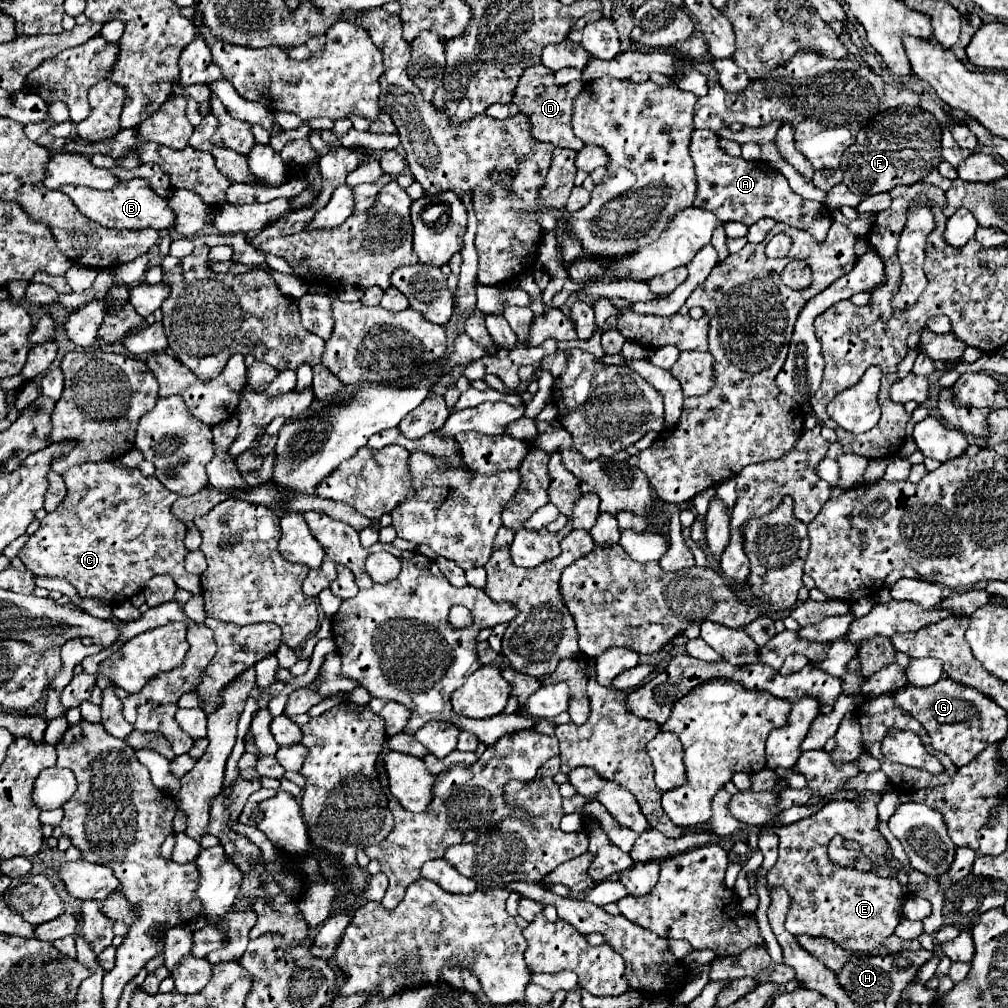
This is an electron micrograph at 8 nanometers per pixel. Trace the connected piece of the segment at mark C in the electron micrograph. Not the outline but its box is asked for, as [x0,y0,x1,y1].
[19,461,201,605]

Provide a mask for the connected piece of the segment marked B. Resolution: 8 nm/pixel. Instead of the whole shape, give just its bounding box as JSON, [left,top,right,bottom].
[59,179,175,229]

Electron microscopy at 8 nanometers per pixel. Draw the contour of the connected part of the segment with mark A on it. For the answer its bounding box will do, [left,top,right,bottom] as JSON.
[689,129,833,241]

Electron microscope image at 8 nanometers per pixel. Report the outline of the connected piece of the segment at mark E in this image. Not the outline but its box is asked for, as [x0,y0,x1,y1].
[761,793,903,951]

